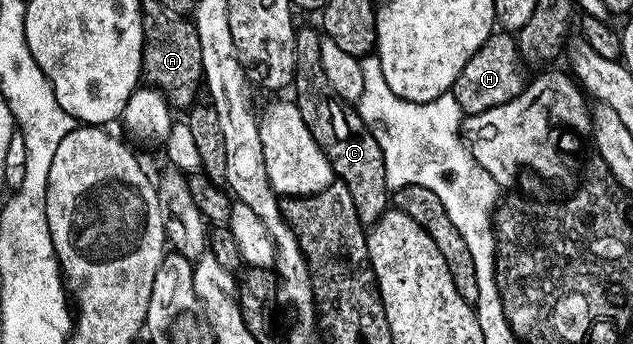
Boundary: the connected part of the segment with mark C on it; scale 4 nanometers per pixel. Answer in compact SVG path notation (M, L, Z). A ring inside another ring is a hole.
M318 27L295 29L295 79L293 81L293 102L301 110L309 134L321 146L329 166L336 177L353 194L353 206L357 206L357 218L364 226L376 224L389 208L389 189L385 178L385 158L377 138L369 134L365 122L358 111L348 101L343 100L329 86L325 70L321 70L321 32Z

